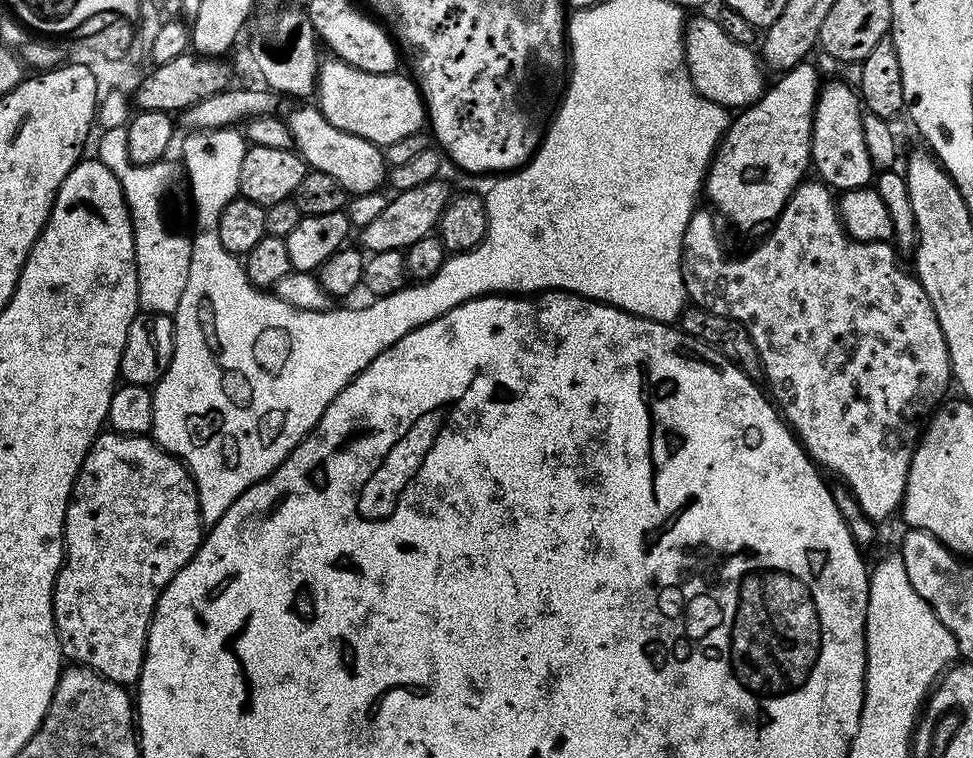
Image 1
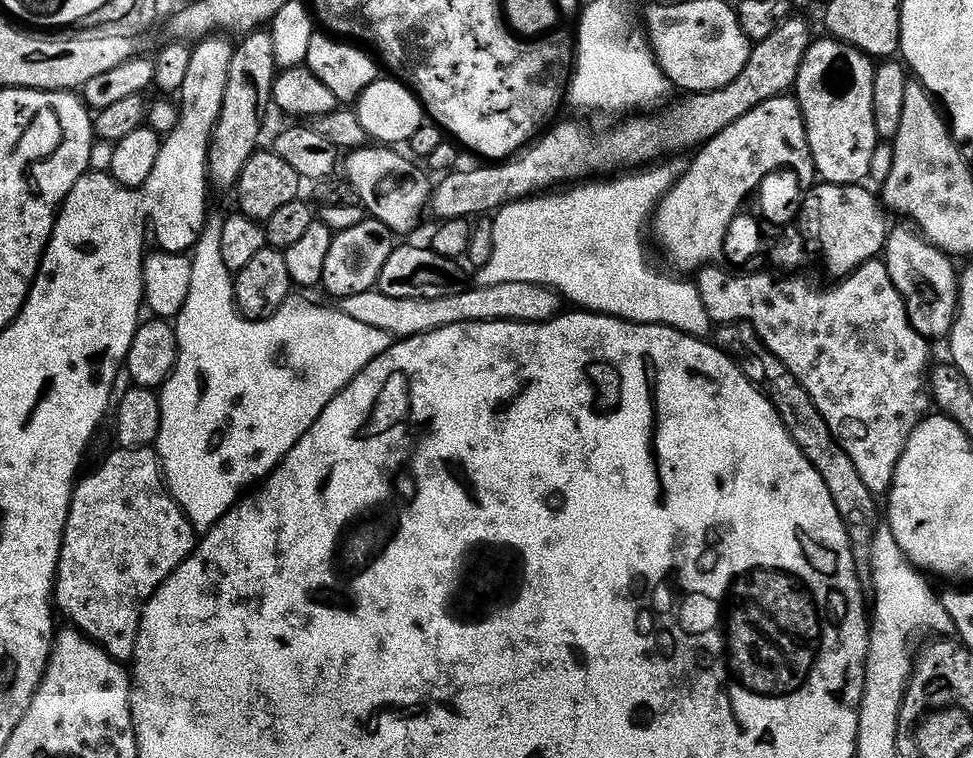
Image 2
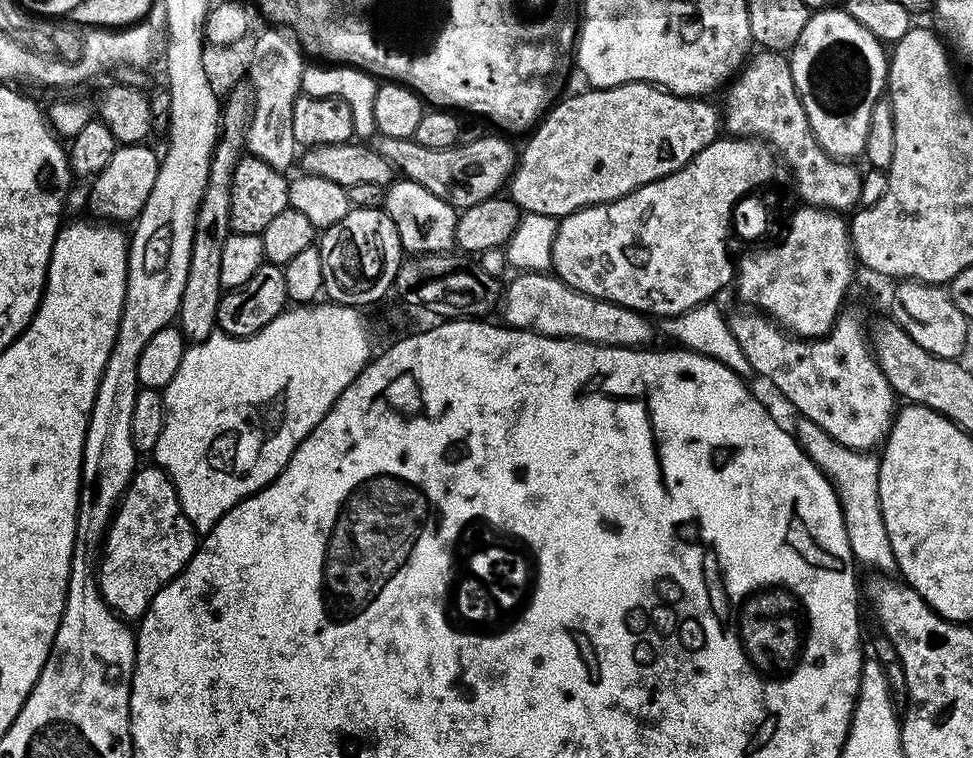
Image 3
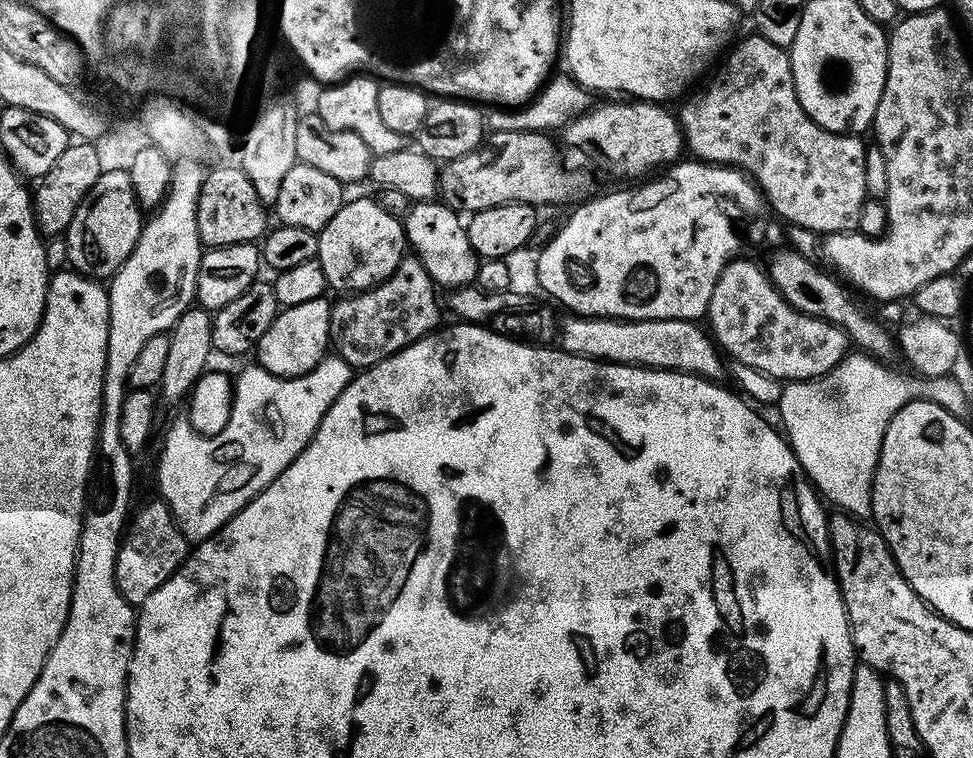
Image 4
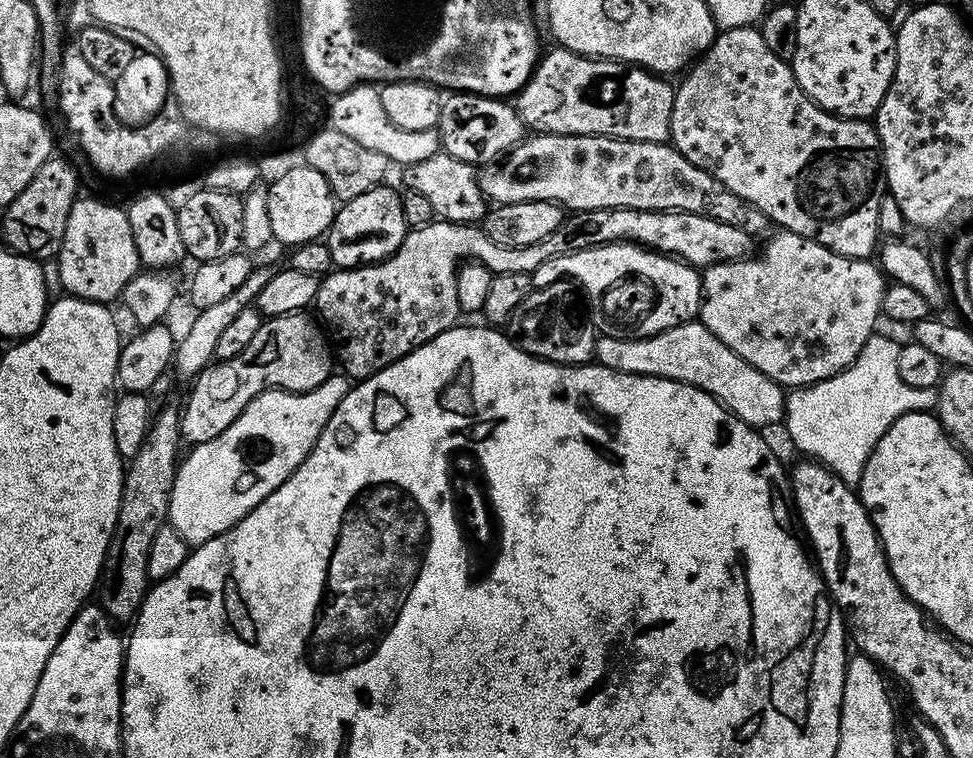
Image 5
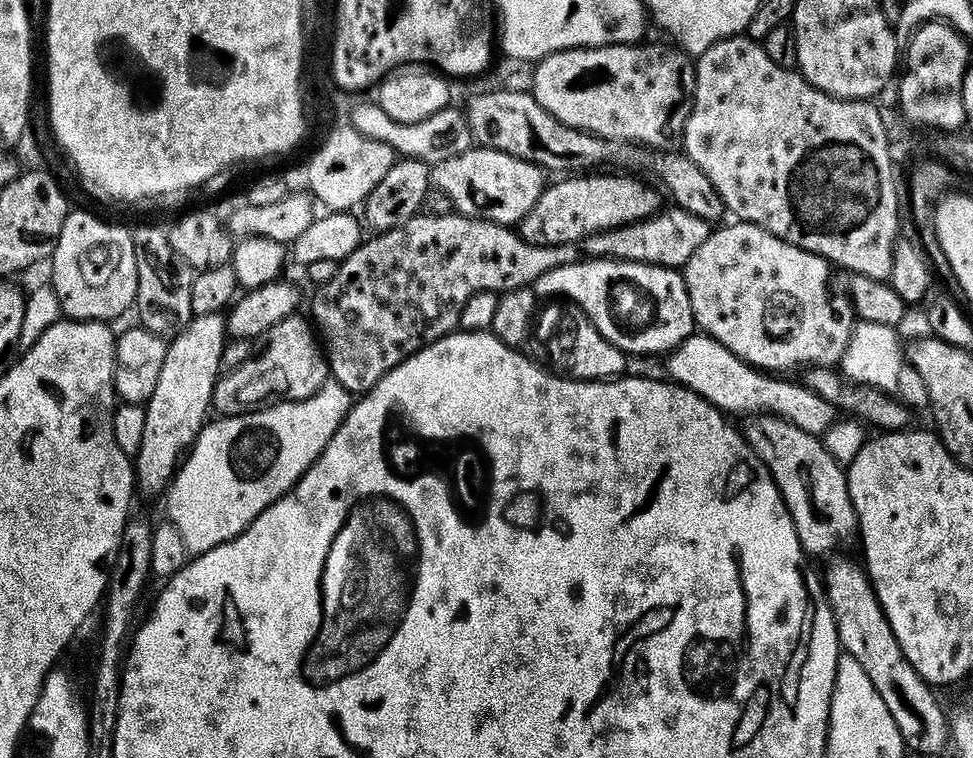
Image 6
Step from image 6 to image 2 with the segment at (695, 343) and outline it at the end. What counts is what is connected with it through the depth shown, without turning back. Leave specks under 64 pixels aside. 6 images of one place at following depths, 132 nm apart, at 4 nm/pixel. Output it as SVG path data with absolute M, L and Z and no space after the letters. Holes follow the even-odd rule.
M494 282L494 286L482 284L471 287L464 289L461 287L459 290L447 292L442 298L390 298L390 294L382 294L374 287L370 290L362 290L362 294L339 297L338 307L342 314L350 314L350 318L355 318L357 322L362 322L365 326L375 326L378 330L386 330L393 338L422 334L458 322L550 320L562 308L560 293L546 284Z

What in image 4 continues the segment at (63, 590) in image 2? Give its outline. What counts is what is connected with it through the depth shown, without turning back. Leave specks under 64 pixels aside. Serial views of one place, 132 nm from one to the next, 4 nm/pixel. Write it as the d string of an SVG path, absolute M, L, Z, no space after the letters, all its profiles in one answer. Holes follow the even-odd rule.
M162 498L155 499L131 517L116 559L116 585L122 598L133 606L144 604L162 582L169 580L184 565L190 551L190 541L168 509L168 503Z

